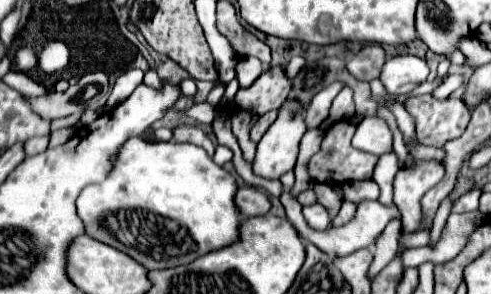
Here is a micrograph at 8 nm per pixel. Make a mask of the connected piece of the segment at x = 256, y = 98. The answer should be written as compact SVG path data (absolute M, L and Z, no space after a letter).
M272 66L260 74L252 86L236 92L236 108L262 116L270 110L278 110L292 90L292 80L284 74L284 68Z

